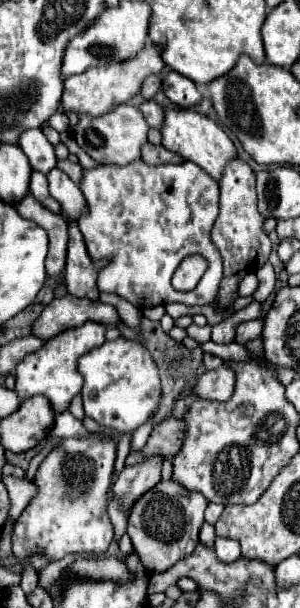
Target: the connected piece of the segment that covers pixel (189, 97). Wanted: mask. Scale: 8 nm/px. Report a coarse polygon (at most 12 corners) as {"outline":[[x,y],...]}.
{"outline":[[166,72],[162,90],[180,108],[202,100],[196,84],[178,72]]}

